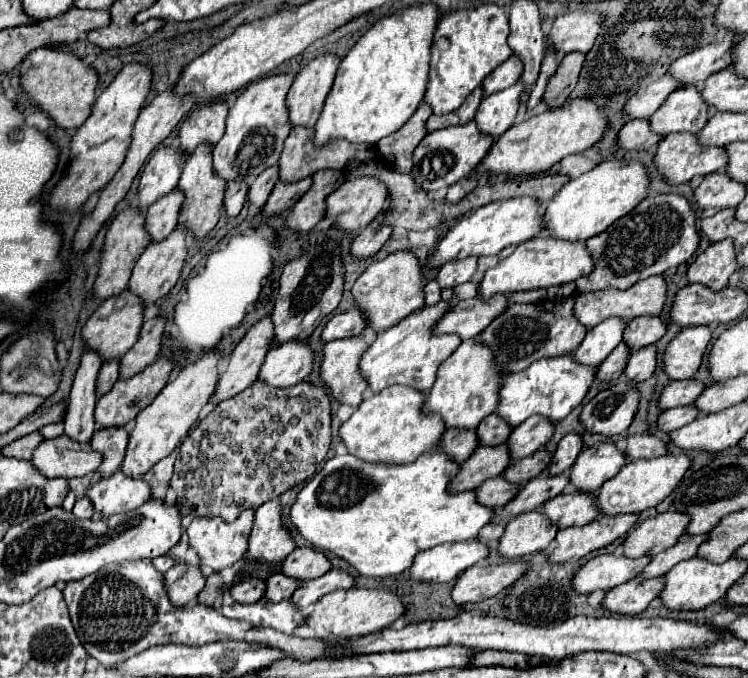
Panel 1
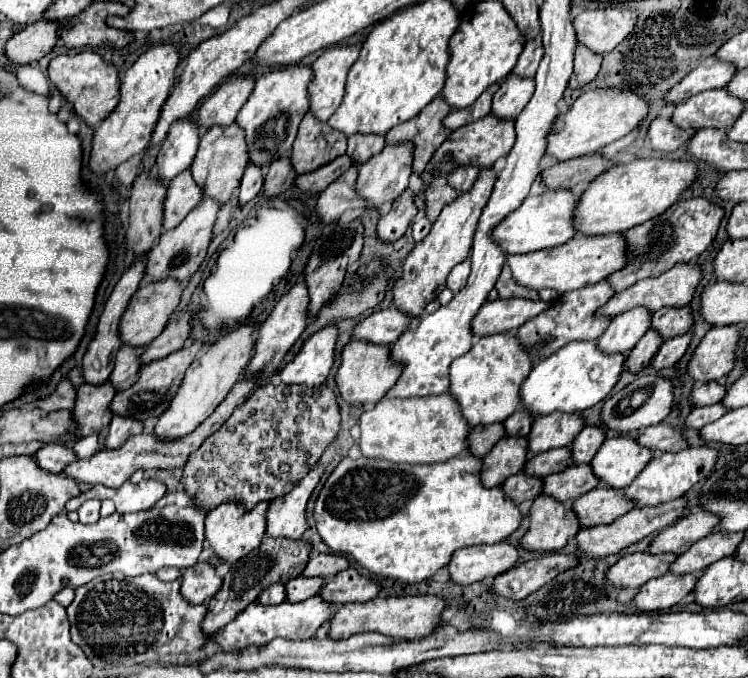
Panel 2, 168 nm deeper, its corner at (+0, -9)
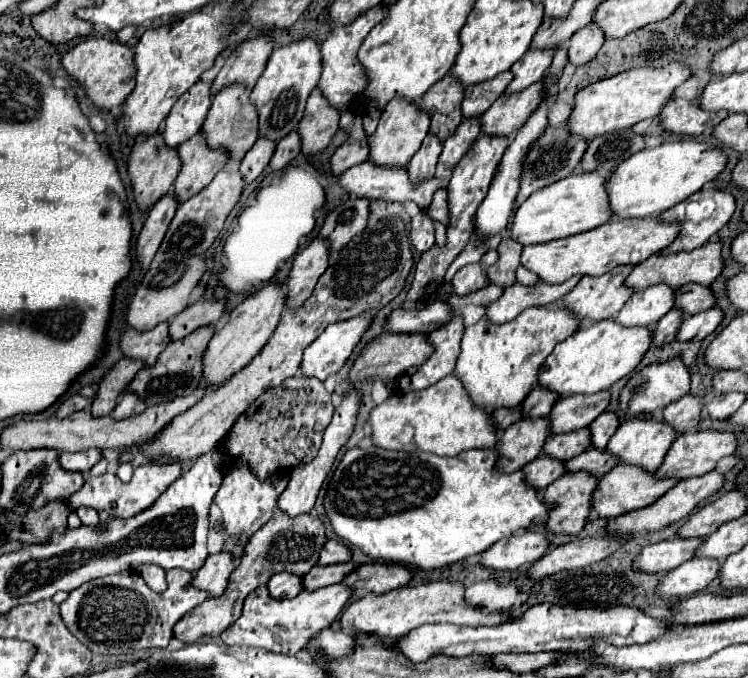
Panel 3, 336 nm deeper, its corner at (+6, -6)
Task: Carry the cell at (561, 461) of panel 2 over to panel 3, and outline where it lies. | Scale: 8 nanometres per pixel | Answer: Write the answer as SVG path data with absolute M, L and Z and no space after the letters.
M582 428L576 432L568 432L564 436L548 436L548 440L544 444L544 456L566 462L566 460L582 454L584 450L588 450L588 446L590 446L588 428Z

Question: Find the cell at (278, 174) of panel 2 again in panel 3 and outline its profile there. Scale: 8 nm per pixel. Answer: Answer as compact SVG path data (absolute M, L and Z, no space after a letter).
M290 132L284 140L276 144L276 150L270 158L270 170L278 172L284 170L300 152L300 136L296 132Z

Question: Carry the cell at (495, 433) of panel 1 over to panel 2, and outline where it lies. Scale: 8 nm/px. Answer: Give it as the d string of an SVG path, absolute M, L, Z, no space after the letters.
M522 407L510 415L506 421L504 421L504 427L506 427L506 435L518 435L518 437L526 437L530 433L530 427L532 427L534 419L530 419L530 415L526 415L526 411L522 411Z

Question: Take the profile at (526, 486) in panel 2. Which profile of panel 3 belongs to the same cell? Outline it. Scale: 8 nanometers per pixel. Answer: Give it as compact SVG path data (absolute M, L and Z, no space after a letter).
M542 454L540 458L526 464L522 472L524 472L524 480L528 482L528 486L544 490L548 484L552 484L556 478L564 474L564 464Z

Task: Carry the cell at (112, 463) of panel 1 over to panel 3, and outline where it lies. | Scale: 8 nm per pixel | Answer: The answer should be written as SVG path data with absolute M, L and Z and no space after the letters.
M128 394L128 396L120 398L120 402L116 404L116 408L112 410L110 416L116 421L120 421L130 416L136 416L136 414L140 414L144 410L146 410L146 404L142 400L136 400L136 396Z

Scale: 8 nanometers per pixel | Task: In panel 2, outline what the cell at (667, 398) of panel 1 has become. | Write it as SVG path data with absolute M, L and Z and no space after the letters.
M710 381L710 383L696 383L694 391L692 391L692 403L696 407L704 407L704 405L714 405L720 403L726 395L726 385L718 383L718 381Z

